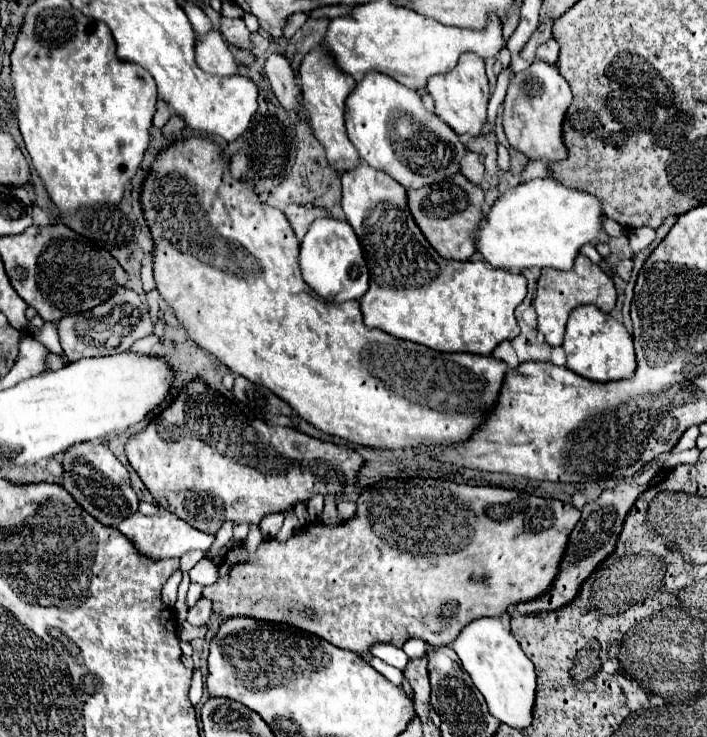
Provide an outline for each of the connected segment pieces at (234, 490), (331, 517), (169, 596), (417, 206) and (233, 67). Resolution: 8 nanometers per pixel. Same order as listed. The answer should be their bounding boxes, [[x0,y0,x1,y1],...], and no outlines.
[[125,376,363,534],[323,496,341,524],[163,570,181,608],[407,174,485,260],[197,32,241,76]]

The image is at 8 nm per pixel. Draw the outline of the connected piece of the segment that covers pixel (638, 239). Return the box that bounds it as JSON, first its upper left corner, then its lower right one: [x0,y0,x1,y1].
[627,226,655,252]

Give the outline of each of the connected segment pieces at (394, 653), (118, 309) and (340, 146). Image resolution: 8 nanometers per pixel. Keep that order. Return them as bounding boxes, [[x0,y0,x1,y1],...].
[[371,644,409,670],[57,288,153,362],[301,46,359,172]]

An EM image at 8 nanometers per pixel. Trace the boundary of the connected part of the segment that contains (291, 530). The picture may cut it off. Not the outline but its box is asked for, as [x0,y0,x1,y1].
[276,511,300,542]

